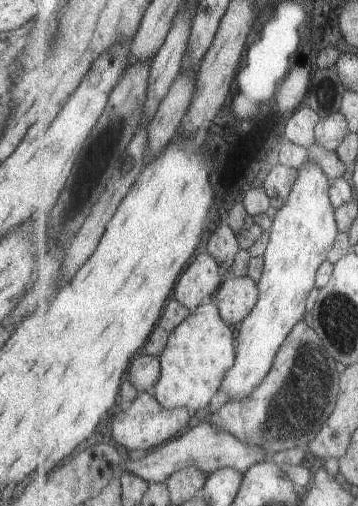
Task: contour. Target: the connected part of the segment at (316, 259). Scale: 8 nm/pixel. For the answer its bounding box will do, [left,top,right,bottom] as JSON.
[222,158,341,399]

